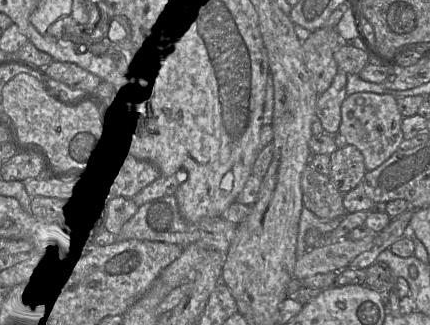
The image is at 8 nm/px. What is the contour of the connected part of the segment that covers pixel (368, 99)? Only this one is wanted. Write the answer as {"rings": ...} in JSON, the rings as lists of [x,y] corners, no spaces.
{"rings":[[[358,92],[347,95],[341,104],[341,122],[338,134],[344,141],[355,146],[364,157],[367,171],[372,171],[395,153],[404,140],[396,98],[390,94]]]}

